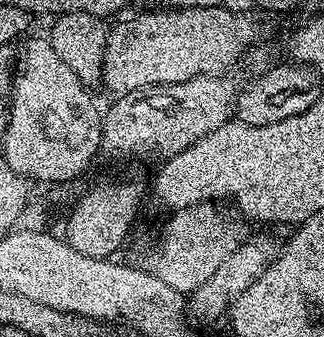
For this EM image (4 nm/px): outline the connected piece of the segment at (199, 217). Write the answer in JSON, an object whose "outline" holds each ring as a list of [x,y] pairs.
{"outline":[[[199,202],[174,211],[164,224],[155,247],[143,258],[142,265],[147,273],[155,274],[157,280],[165,280],[169,288],[177,288],[184,296],[205,284],[205,280],[209,280],[209,276],[213,276],[213,272],[217,272],[217,268],[221,268],[221,264],[225,264],[245,241],[244,223],[238,217],[230,218],[217,207],[215,202]]]}

